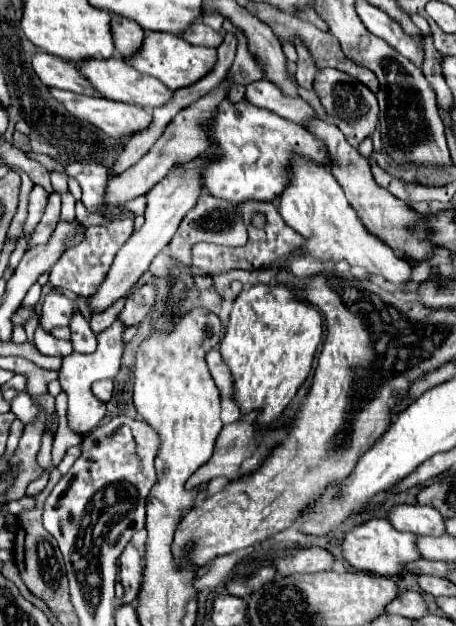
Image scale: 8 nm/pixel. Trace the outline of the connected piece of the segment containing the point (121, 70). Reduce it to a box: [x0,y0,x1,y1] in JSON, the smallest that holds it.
[76,56,172,108]

